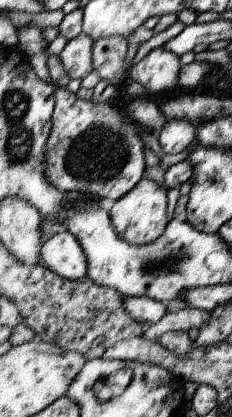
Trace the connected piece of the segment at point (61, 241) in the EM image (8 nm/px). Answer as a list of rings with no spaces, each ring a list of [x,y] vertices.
[[[69,231],[55,233],[53,239],[42,245],[43,266],[53,275],[60,275],[69,281],[85,281],[87,279],[87,259],[80,243]]]

